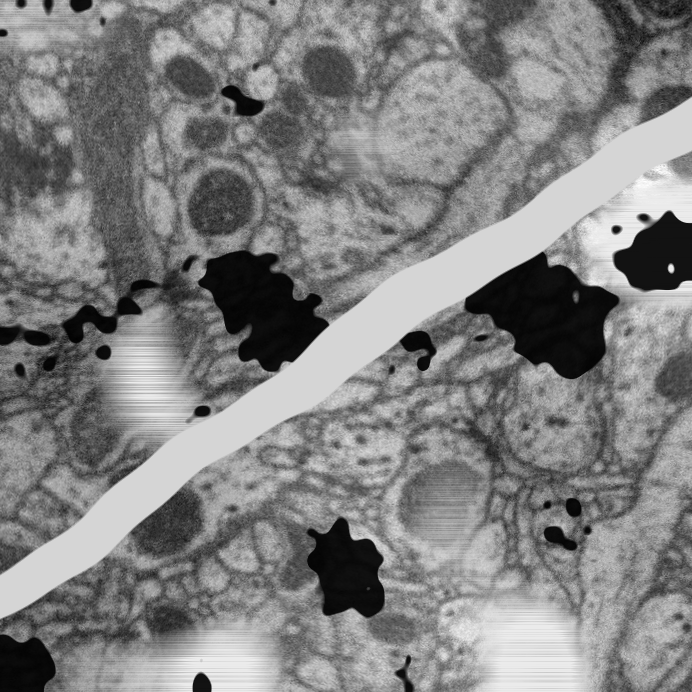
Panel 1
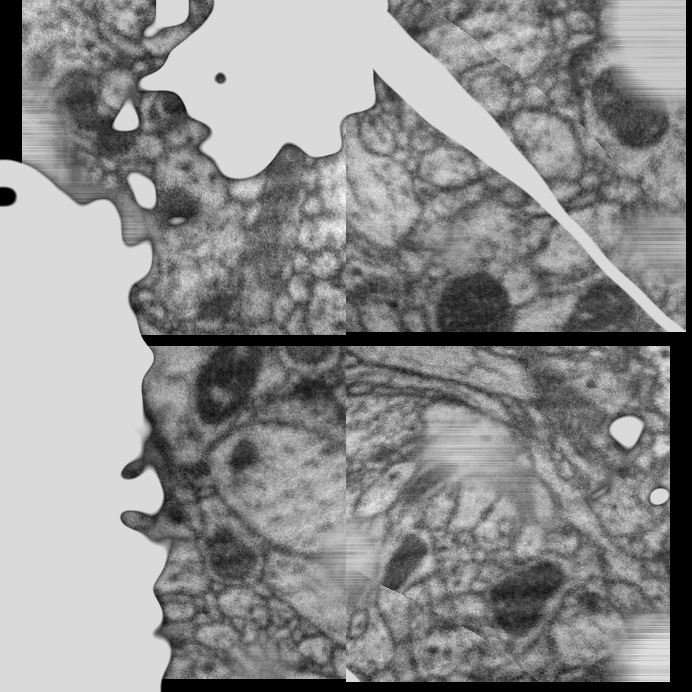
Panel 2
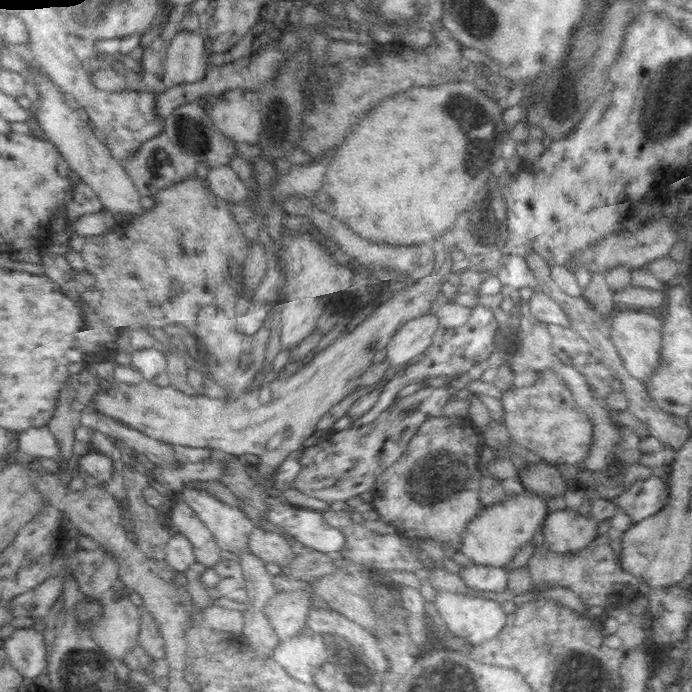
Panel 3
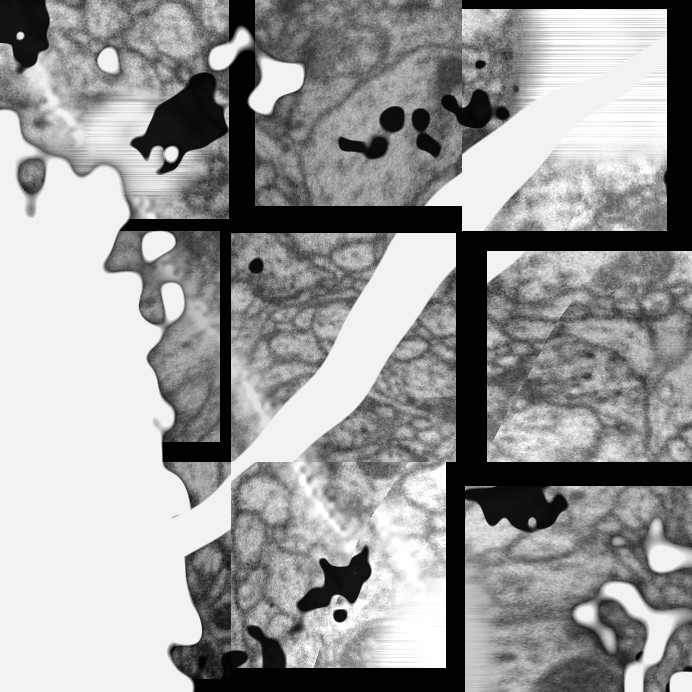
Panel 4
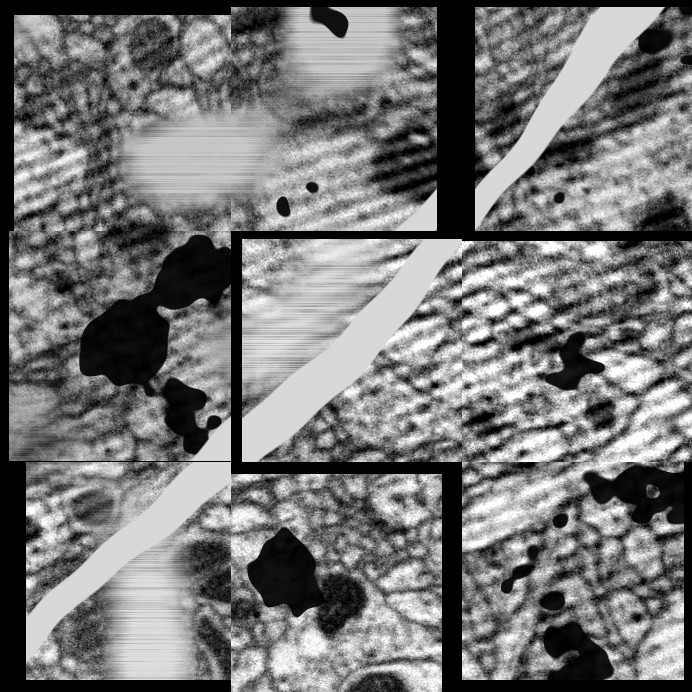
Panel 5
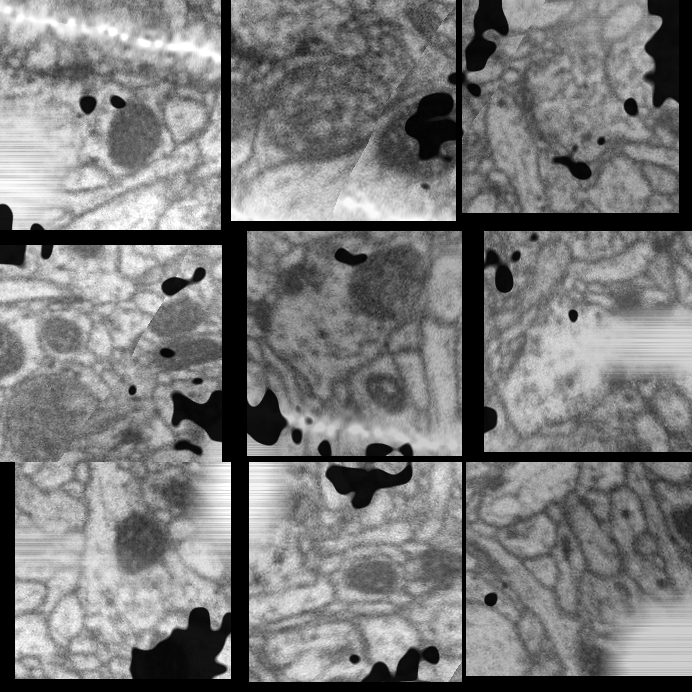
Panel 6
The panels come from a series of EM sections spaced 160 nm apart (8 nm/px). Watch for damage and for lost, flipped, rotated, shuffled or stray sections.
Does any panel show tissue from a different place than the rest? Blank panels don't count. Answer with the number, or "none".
none

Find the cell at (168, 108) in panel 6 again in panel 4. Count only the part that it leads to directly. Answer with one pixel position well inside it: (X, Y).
(629, 337)

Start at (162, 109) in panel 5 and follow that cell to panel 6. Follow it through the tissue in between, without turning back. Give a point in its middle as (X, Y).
(410, 365)

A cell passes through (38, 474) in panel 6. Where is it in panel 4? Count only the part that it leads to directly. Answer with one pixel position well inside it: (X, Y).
(249, 536)

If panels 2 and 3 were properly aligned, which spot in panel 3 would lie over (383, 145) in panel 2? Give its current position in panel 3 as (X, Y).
(644, 504)

